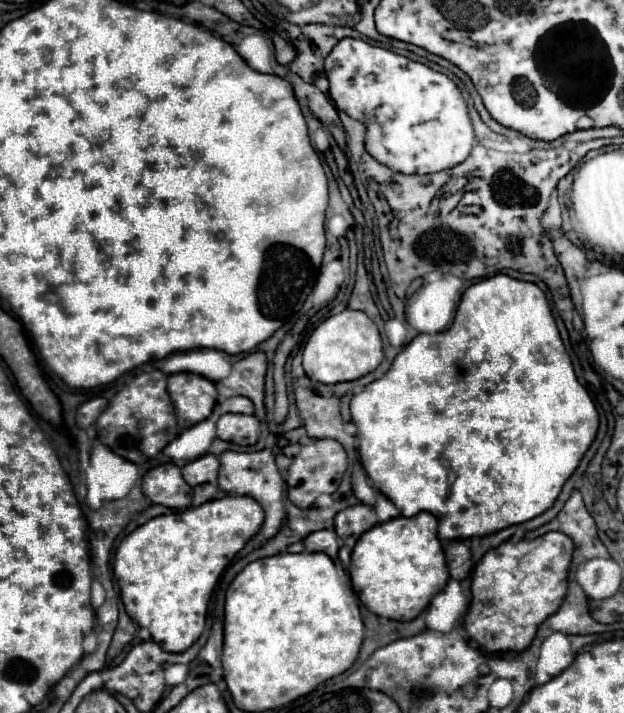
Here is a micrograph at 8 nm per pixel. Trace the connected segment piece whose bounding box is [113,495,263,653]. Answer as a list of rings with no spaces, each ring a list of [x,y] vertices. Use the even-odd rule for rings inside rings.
[[[233,497],[209,501],[199,507],[189,507],[177,513],[159,515],[137,527],[119,545],[119,559],[115,551],[113,575],[121,589],[121,599],[127,615],[139,625],[149,629],[153,641],[169,653],[183,653],[203,633],[207,615],[207,603],[233,555],[261,529],[263,509],[251,497]]]

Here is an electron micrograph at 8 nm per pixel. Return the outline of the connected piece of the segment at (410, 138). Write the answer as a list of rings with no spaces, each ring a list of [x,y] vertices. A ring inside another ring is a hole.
[[[341,39],[325,59],[325,75],[329,79],[329,95],[335,107],[367,127],[367,151],[393,171],[405,175],[429,175],[451,169],[469,157],[475,141],[469,109],[461,89],[447,75],[361,39]]]

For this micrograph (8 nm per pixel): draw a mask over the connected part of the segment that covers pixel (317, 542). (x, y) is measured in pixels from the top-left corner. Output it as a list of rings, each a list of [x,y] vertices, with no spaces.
[[[323,529],[323,531],[311,533],[309,537],[305,537],[305,549],[307,551],[325,553],[325,555],[329,555],[335,561],[337,559],[337,551],[339,551],[337,533],[333,529]]]

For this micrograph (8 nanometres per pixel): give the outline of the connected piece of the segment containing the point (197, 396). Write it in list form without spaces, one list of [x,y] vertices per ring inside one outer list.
[[[195,373],[169,375],[167,391],[175,405],[177,421],[181,427],[193,427],[207,419],[217,401],[215,383]]]

